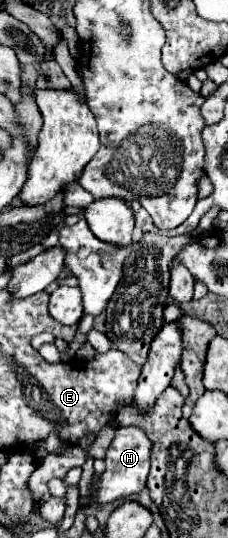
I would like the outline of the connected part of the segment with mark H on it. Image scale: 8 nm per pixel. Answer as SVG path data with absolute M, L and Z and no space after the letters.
M118 426L116 436L106 452L106 472L98 478L96 504L110 504L114 500L126 500L128 496L138 494L146 486L148 470L150 470L150 448L152 442L144 434L142 428L136 426Z

